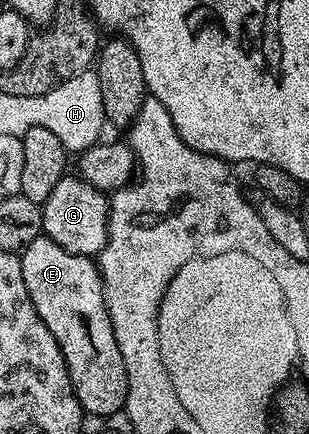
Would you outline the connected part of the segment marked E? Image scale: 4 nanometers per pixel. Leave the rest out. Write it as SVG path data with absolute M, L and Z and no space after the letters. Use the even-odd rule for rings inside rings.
M46 236L25 246L19 259L26 292L30 292L30 300L38 316L42 316L42 324L46 324L50 336L58 340L81 410L85 415L97 414L100 418L108 418L119 410L121 413L128 404L128 366L122 364L122 352L118 352L118 340L114 340L99 265L89 255L68 252Z

